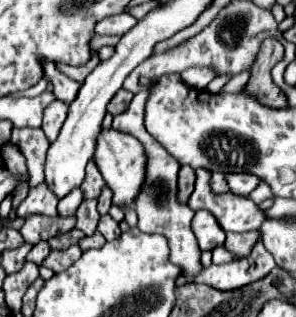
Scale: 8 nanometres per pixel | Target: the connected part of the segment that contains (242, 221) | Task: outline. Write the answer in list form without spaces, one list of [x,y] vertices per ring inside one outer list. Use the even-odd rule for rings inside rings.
[[[195,169],[197,181],[195,181],[195,191],[189,197],[189,207],[193,211],[197,209],[207,209],[215,215],[217,223],[223,227],[223,231],[255,231],[267,217],[263,211],[247,197],[235,195],[235,193],[221,193],[215,195],[209,187],[211,171],[209,169]]]

